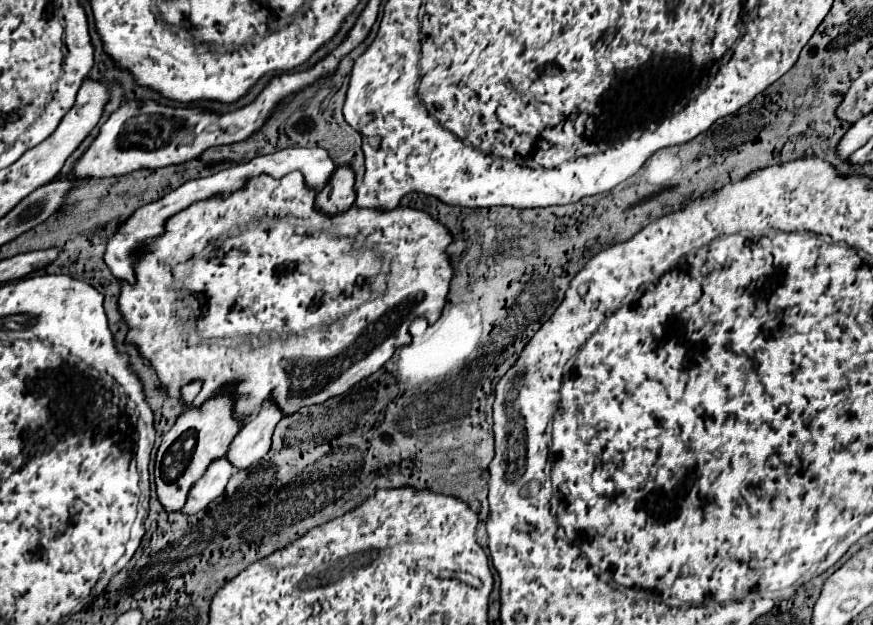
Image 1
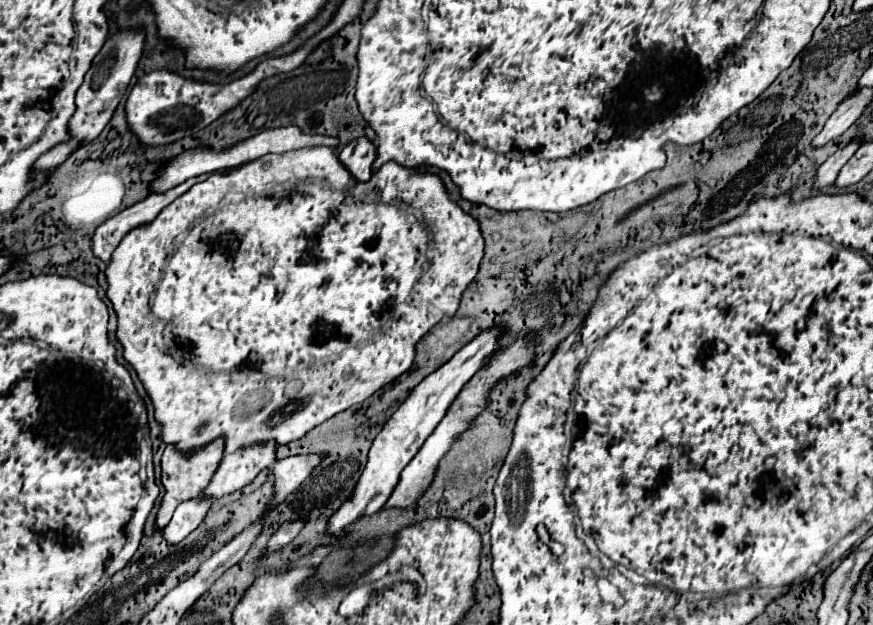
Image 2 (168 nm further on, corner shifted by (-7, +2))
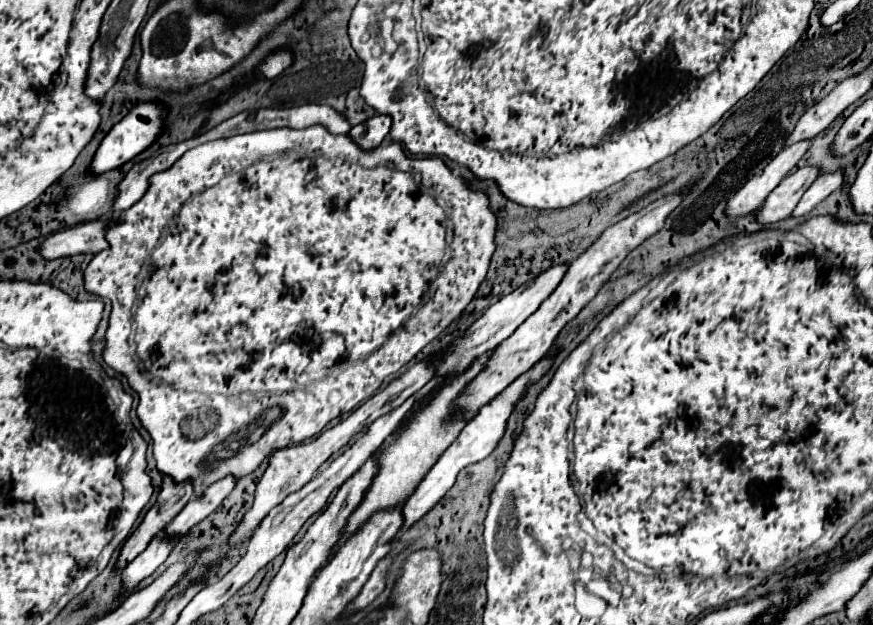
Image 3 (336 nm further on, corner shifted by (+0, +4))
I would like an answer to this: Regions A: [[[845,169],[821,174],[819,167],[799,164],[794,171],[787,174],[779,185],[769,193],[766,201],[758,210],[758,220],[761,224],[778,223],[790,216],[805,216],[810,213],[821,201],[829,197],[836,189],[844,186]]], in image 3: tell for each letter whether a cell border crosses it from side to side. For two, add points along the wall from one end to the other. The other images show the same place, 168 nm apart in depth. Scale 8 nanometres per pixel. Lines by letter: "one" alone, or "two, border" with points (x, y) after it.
A: two, border (820, 173), (804, 191), (792, 210), (792, 215)

